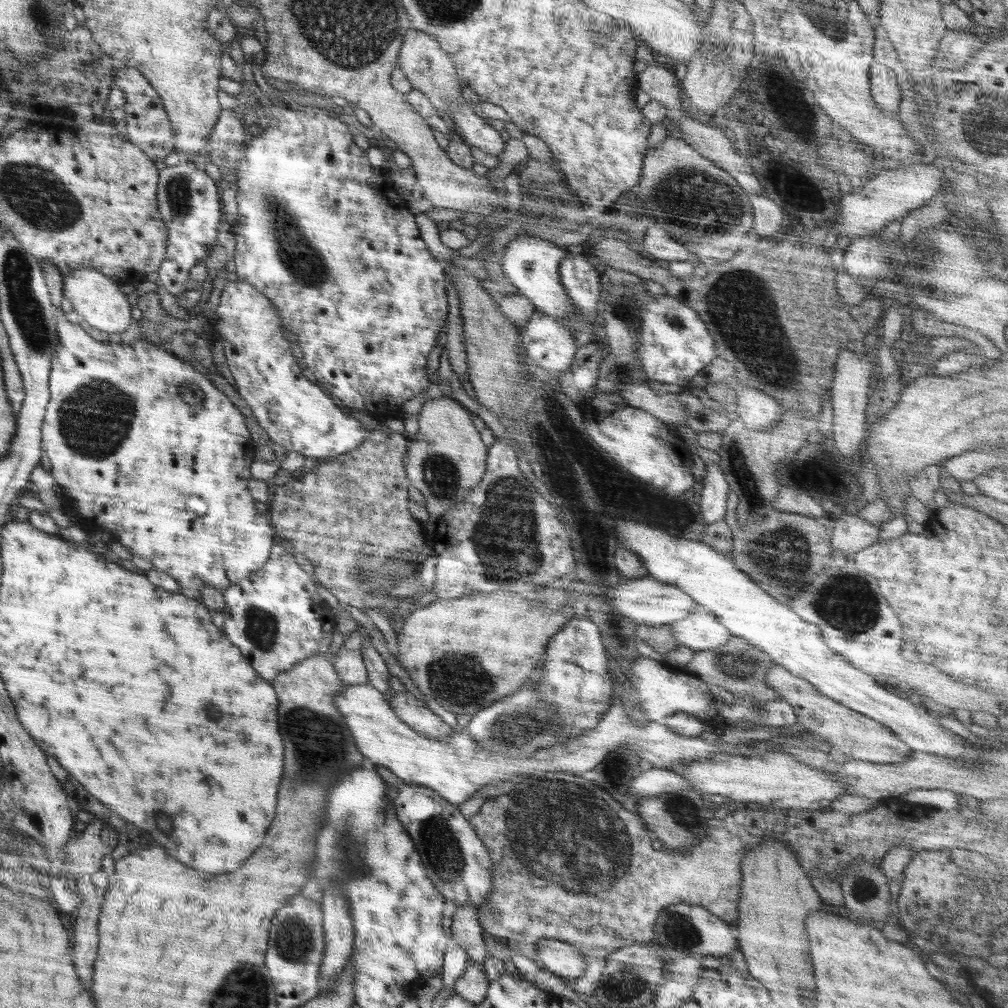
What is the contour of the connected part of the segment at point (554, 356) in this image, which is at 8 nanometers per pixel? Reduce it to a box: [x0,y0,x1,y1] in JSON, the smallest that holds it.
[520,311,576,378]

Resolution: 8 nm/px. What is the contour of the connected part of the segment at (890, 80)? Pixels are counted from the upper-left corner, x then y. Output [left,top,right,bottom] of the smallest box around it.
[869,60,902,113]

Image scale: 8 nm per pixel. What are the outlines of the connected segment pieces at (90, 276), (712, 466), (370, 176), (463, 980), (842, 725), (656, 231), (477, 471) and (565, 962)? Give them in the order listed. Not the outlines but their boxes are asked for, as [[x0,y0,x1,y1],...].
[[63,268,133,334],[696,462,729,530],[230,103,448,423],[455,960,490,1003],[764,664,913,764],[643,224,694,261],[405,396,489,520],[536,940,586,981]]

